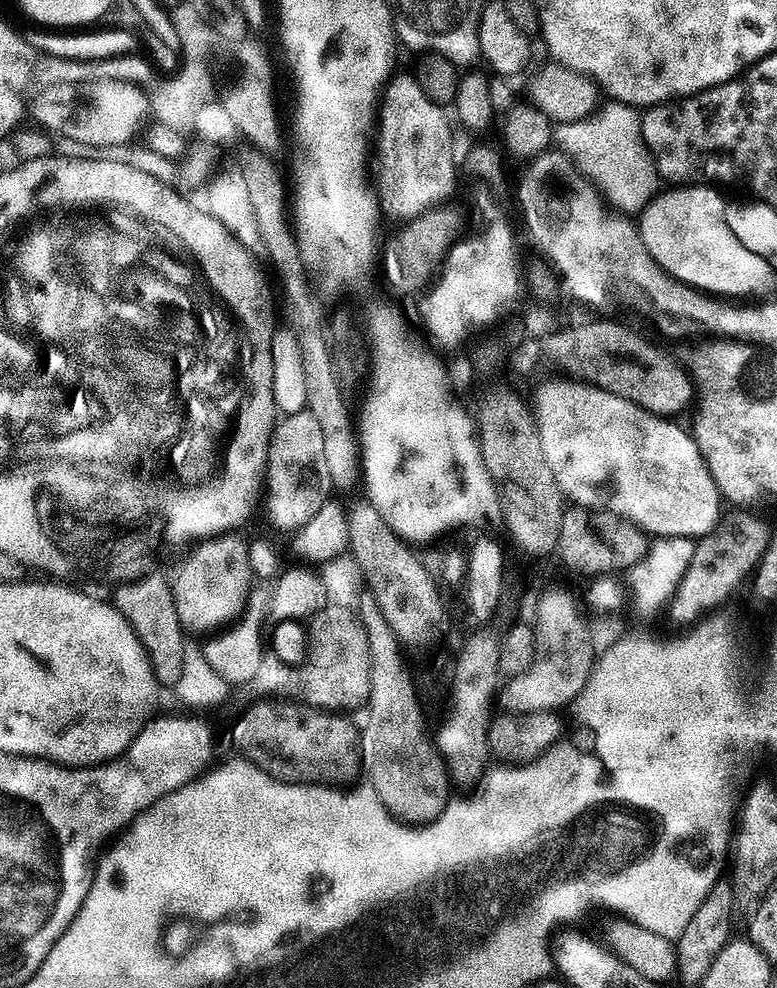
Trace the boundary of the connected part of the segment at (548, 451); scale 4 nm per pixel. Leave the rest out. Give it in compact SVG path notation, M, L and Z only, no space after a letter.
M568 382L565 388L538 389L536 392L536 404L534 403L534 415L536 418L536 429L542 442L542 454L550 466L550 470L554 470L554 482L558 482L561 492L573 505L594 504L611 506L612 509L616 509L616 512L624 513L634 520L645 523L645 527L655 531L658 538L662 536L703 538L711 536L716 532L718 525L721 523L719 520L722 497L716 488L714 478L708 473L706 462L702 458L702 454L692 438L691 431L687 427L679 428L676 422L673 422L671 419L655 416L652 412L647 412L645 408L640 408L629 400L618 398L606 390L593 388L592 385L583 382Z

